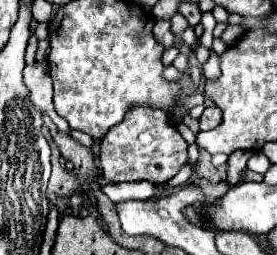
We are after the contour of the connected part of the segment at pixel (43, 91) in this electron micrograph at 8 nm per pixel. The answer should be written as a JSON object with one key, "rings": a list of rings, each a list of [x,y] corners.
{"rings":[[[37,62],[37,66],[25,66],[23,70],[23,82],[29,88],[29,100],[33,102],[33,106],[41,112],[45,112],[55,126],[65,132],[67,136],[71,136],[73,140],[77,140],[79,144],[91,148],[93,140],[89,136],[85,136],[83,132],[75,132],[69,128],[69,124],[55,112],[53,108],[53,88],[51,88],[51,76],[49,76],[49,68],[45,62]]]}

